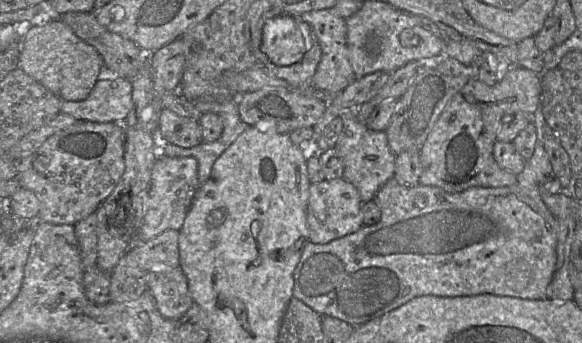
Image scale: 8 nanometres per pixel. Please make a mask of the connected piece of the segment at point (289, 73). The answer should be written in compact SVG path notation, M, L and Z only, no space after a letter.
M301 17L297 18L297 24L306 43L306 52L302 59L289 66L277 66L261 52L258 63L269 75L286 81L293 88L303 88L312 83L321 59L321 49L310 25L302 21Z

